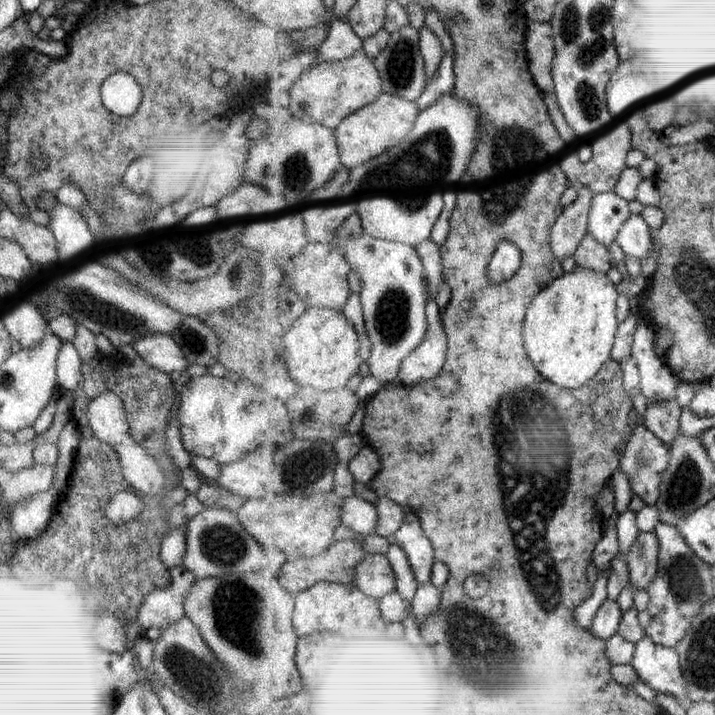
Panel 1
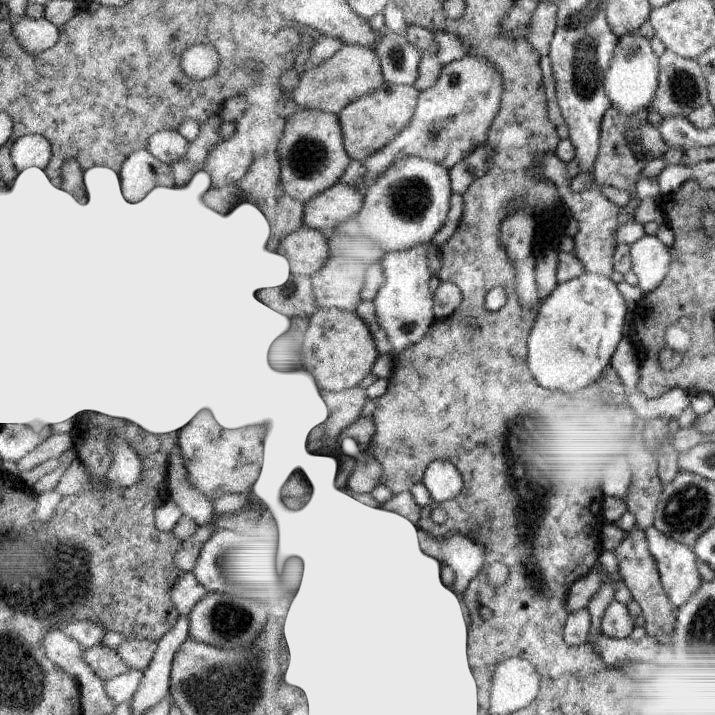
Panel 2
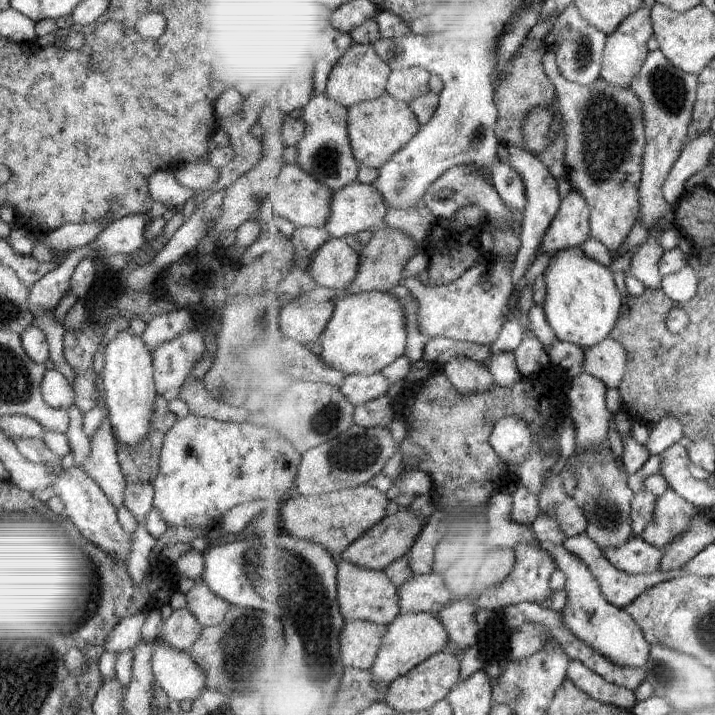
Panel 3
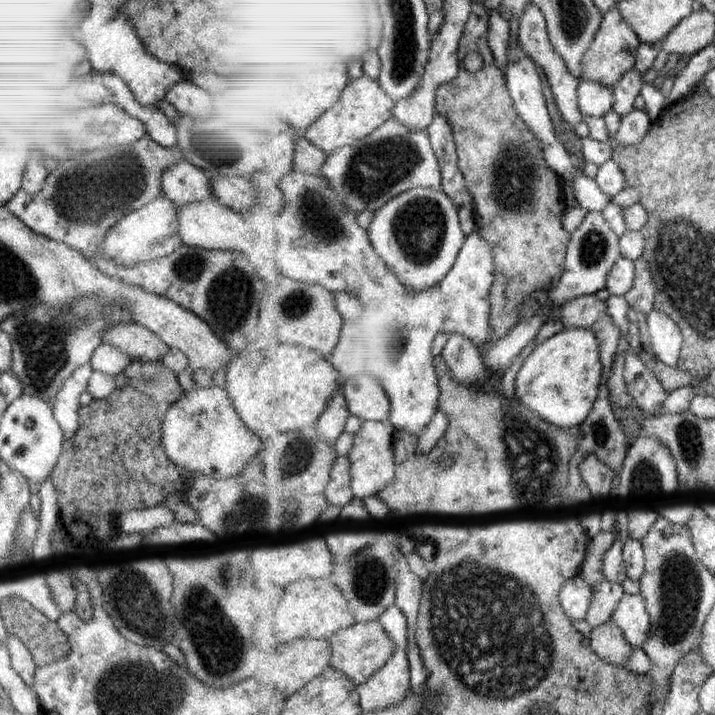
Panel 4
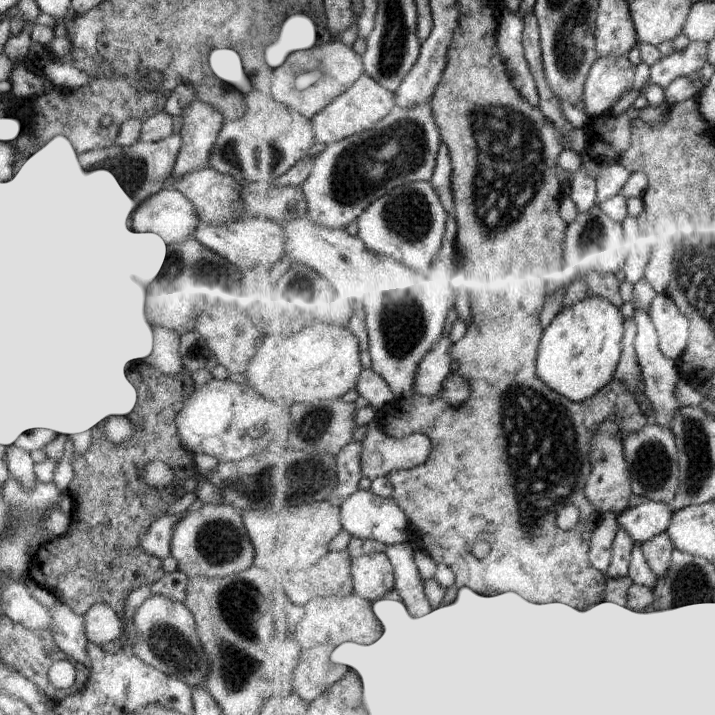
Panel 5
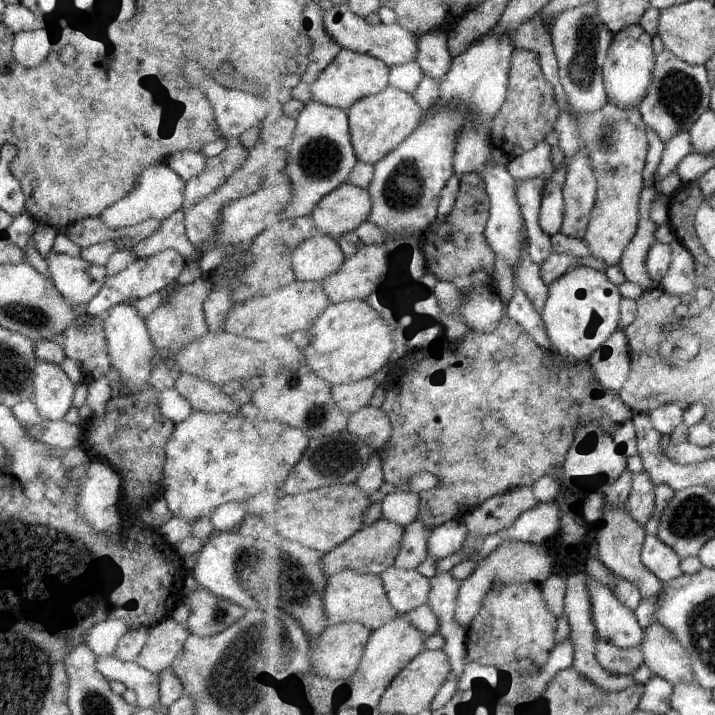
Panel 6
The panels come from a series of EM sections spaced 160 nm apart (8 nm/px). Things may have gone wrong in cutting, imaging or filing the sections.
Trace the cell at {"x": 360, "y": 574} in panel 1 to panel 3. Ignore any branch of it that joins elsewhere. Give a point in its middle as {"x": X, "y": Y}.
{"x": 428, "y": 593}

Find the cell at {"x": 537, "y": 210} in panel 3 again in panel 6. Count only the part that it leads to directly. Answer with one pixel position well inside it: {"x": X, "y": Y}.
{"x": 552, "y": 214}

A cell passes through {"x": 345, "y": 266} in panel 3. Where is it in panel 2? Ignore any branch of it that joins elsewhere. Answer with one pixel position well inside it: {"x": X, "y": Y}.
{"x": 305, "y": 252}

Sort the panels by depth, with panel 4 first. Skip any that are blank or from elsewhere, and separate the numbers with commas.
4, 5, 1, 2, 6, 3

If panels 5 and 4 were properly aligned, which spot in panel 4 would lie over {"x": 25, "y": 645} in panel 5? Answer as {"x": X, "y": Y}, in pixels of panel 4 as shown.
{"x": 14, "y": 617}

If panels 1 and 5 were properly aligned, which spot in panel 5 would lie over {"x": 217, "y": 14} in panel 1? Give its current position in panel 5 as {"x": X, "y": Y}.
{"x": 206, "y": 6}

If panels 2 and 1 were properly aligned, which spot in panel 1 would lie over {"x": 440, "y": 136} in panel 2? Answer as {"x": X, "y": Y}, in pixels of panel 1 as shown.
{"x": 446, "y": 155}

